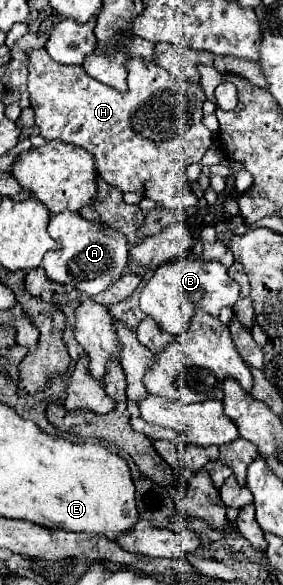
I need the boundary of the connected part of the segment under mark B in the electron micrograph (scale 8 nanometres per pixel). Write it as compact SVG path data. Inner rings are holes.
M183 254L171 262L165 262L155 268L153 276L147 280L145 288L141 290L139 302L141 310L153 318L163 332L177 338L189 324L191 314L195 308L219 316L221 308L233 306L239 298L239 284L227 274L227 268L219 262L203 262L195 260L191 254Z

